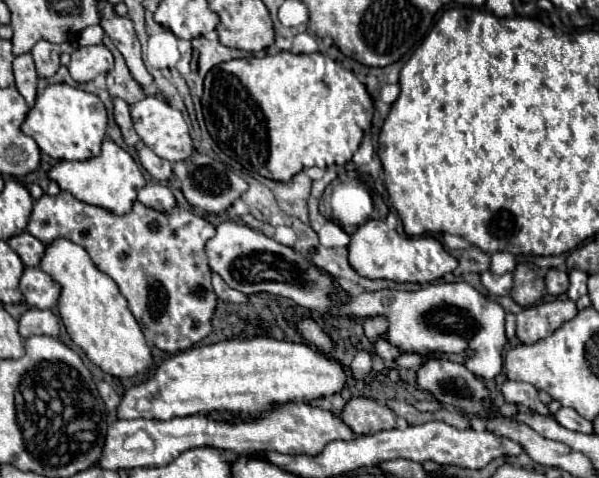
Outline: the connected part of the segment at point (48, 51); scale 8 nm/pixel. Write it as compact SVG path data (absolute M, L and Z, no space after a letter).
M38 41L34 45L34 49L30 53L34 55L34 63L36 63L40 77L50 77L58 71L60 51L62 51L60 45L54 45L54 43L48 43L48 41Z

